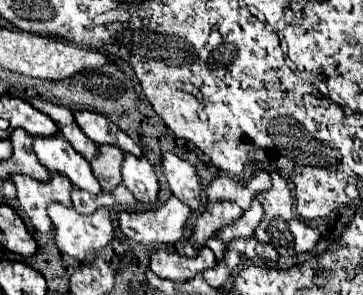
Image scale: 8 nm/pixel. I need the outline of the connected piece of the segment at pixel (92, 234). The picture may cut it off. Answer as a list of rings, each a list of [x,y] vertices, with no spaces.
[[[51,205],[47,211],[55,223],[57,247],[77,261],[83,261],[89,251],[103,249],[117,239],[109,209],[97,215],[79,215],[75,209]]]

